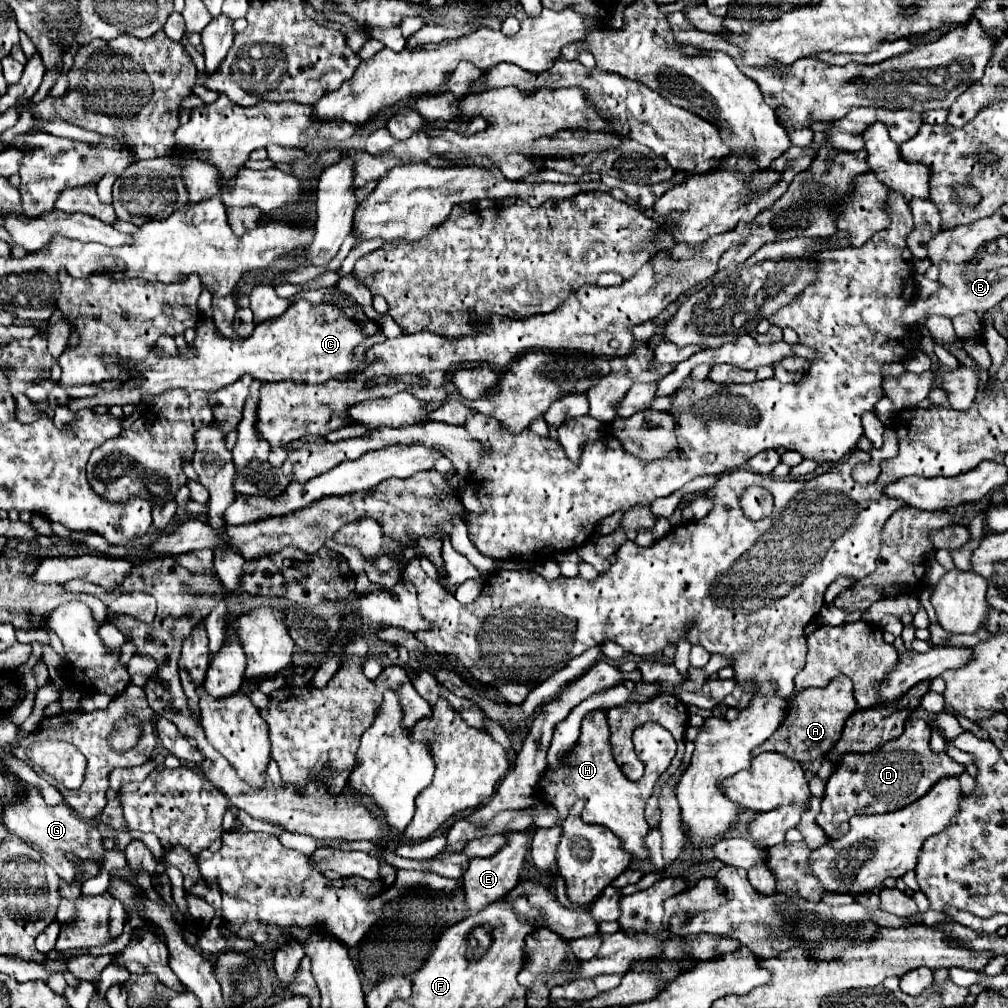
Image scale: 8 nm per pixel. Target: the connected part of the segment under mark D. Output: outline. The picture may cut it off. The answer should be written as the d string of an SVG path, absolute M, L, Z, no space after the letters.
M908 719L900 737L880 745L870 753L842 755L834 773L826 781L822 809L816 815L816 823L830 839L840 839L850 829L850 817L898 811L924 797L940 779L958 777L964 771L966 767L952 761L946 753L934 753L930 749L930 729L926 721Z

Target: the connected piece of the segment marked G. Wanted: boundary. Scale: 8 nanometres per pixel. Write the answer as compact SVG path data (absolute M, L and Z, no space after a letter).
M26 787L26 795L20 797L18 803L4 807L4 825L8 831L14 831L16 835L20 835L22 841L26 841L28 845L36 845L38 851L44 853L76 853L80 859L94 859L96 863L102 863L102 855L104 855L104 843L102 843L102 835L96 829L94 823L88 823L84 819L78 819L78 815L74 815L74 811L70 811L70 807L66 805L58 805L58 807L50 807L38 789L34 787Z

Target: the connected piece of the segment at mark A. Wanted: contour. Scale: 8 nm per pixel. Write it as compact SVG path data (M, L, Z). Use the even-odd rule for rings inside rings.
M838 675L830 681L828 687L822 689L804 689L802 693L792 697L792 707L788 719L774 731L770 739L766 739L760 747L754 749L754 755L760 755L764 751L782 753L788 759L794 759L798 763L810 763L818 757L824 757L834 743L840 739L844 721L856 711L856 699L852 695L852 683L846 675Z

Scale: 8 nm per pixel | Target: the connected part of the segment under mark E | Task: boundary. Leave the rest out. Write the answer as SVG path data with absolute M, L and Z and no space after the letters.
M508 831L504 835L508 837L508 845L502 851L498 851L498 855L494 857L488 857L488 859L474 857L470 861L468 871L462 877L464 891L466 891L466 915L482 911L488 903L500 901L506 893L510 893L518 885L518 875L524 863L524 855L526 855L530 837L524 831Z

